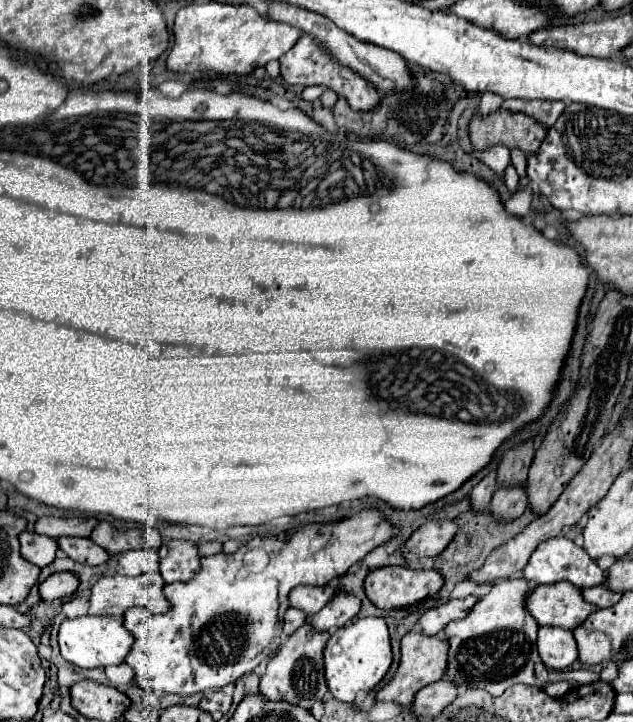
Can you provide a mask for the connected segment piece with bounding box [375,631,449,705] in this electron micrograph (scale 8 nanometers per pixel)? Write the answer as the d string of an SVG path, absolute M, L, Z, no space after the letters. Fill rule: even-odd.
M411 631L401 639L401 663L397 673L393 675L393 679L389 683L385 683L385 687L381 687L375 695L375 701L393 701L399 705L409 705L413 695L423 689L429 683L435 683L443 677L445 669L447 669L447 641L443 641L439 635L423 635L419 631Z

